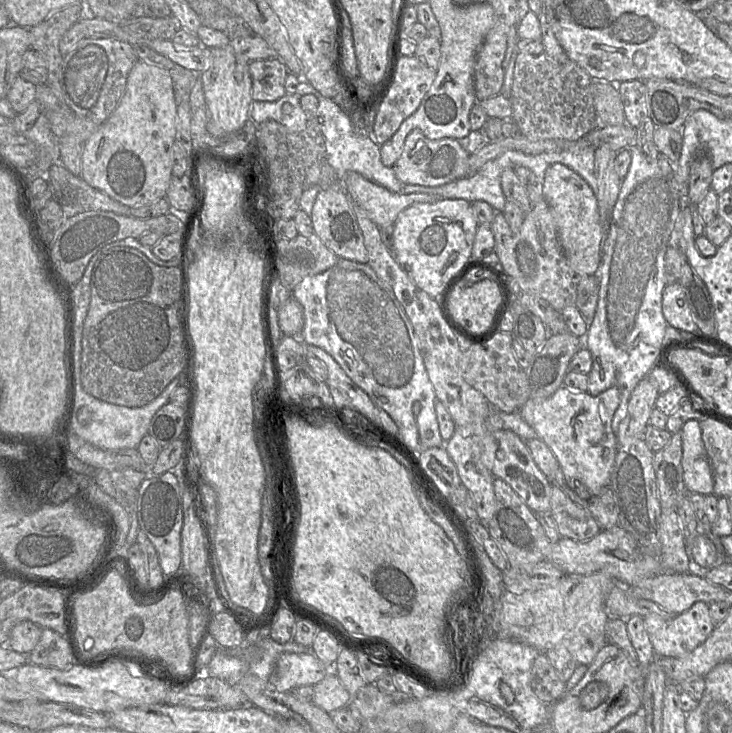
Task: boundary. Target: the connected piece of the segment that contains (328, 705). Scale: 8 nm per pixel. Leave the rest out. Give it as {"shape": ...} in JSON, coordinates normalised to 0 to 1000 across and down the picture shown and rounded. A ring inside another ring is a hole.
{"shape":[[[454,915],[429,935],[428,959],[448,974],[473,965],[481,950]]]}

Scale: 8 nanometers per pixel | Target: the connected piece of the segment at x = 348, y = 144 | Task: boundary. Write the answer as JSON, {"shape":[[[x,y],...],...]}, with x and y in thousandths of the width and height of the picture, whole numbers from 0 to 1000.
{"shape":[[[433,126],[433,157],[439,169],[447,216],[451,225],[466,240],[466,251],[470,258],[470,237],[488,235],[500,244],[529,256],[537,262],[549,262],[551,250],[541,241],[537,228],[525,225],[520,220],[519,199],[512,195],[493,175],[492,161],[482,169],[478,158],[458,139]]]}

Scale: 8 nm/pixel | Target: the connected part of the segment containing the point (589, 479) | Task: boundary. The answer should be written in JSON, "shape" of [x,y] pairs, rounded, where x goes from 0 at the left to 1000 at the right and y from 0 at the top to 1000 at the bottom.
{"shape":[[[768,527],[746,544],[723,543],[708,563],[754,614],[773,653],[791,655],[809,678],[831,664],[837,641],[844,602],[835,578],[846,548],[842,528],[807,539]]]}

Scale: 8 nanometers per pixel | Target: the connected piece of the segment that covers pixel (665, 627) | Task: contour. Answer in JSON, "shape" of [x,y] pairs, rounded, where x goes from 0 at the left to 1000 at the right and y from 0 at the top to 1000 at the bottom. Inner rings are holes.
{"shape":[[[960,820],[949,821],[940,832],[917,844],[887,839],[878,843],[898,896],[933,896],[958,880],[973,864],[975,851],[969,839],[969,827]]]}

